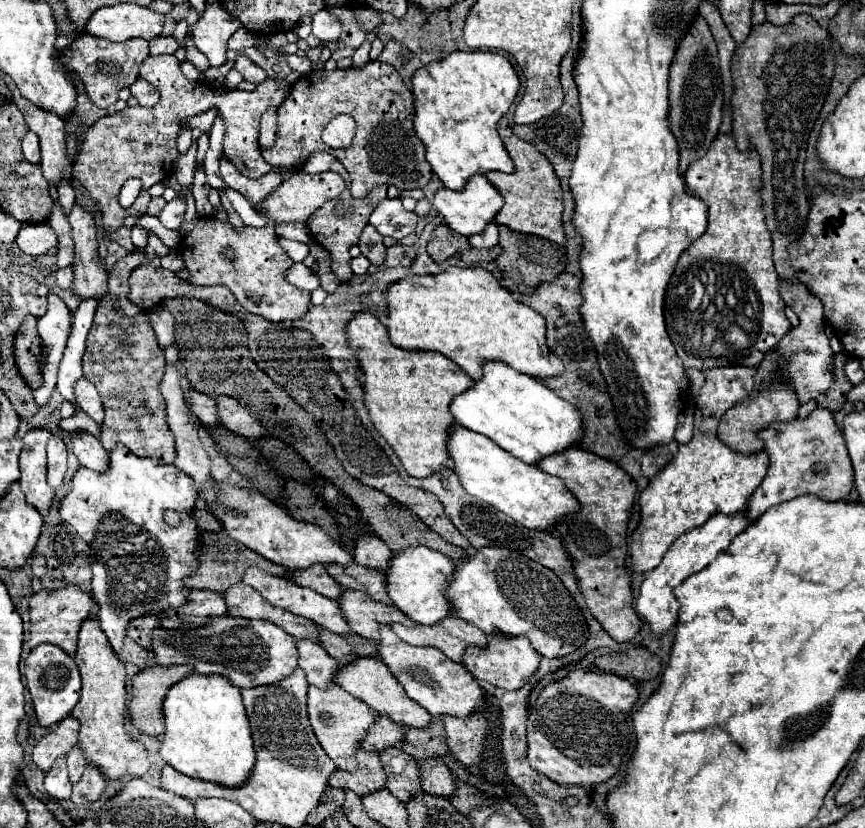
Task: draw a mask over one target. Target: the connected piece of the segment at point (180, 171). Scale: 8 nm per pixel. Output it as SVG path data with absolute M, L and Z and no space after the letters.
M193 144L189 152L185 156L179 156L175 162L173 176L183 188L192 188L193 174L195 174L195 152L197 152L197 144Z

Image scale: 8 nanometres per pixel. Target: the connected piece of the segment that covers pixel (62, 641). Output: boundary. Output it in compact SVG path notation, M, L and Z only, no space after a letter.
M67 586L67 588L61 588L61 590L39 590L31 596L31 602L29 602L29 612L31 612L31 638L29 638L29 646L35 648L37 644L55 644L59 648L63 648L69 656L75 654L75 648L77 648L77 634L81 630L81 624L87 620L87 618L95 618L95 612L97 606L95 606L95 600L75 588L75 586Z

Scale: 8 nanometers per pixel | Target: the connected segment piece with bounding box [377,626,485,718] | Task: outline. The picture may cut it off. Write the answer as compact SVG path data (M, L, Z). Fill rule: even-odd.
M381 626L379 632L381 632L381 642L377 644L379 656L393 670L395 678L403 684L411 700L415 700L435 718L437 716L469 718L473 712L477 712L477 708L483 704L485 692L465 666L447 660L435 648L415 648L403 642L389 626Z

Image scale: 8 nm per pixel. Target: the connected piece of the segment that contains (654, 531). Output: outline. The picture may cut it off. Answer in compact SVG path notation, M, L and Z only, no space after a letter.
M723 366L703 370L703 374L705 384L699 390L693 438L687 444L679 444L673 460L661 472L657 472L657 476L639 496L641 522L631 538L631 566L637 572L653 570L669 546L685 530L701 526L711 514L741 512L749 496L761 484L761 478L767 474L769 458L764 451L743 456L717 438L717 424L721 416L751 394L755 368Z

